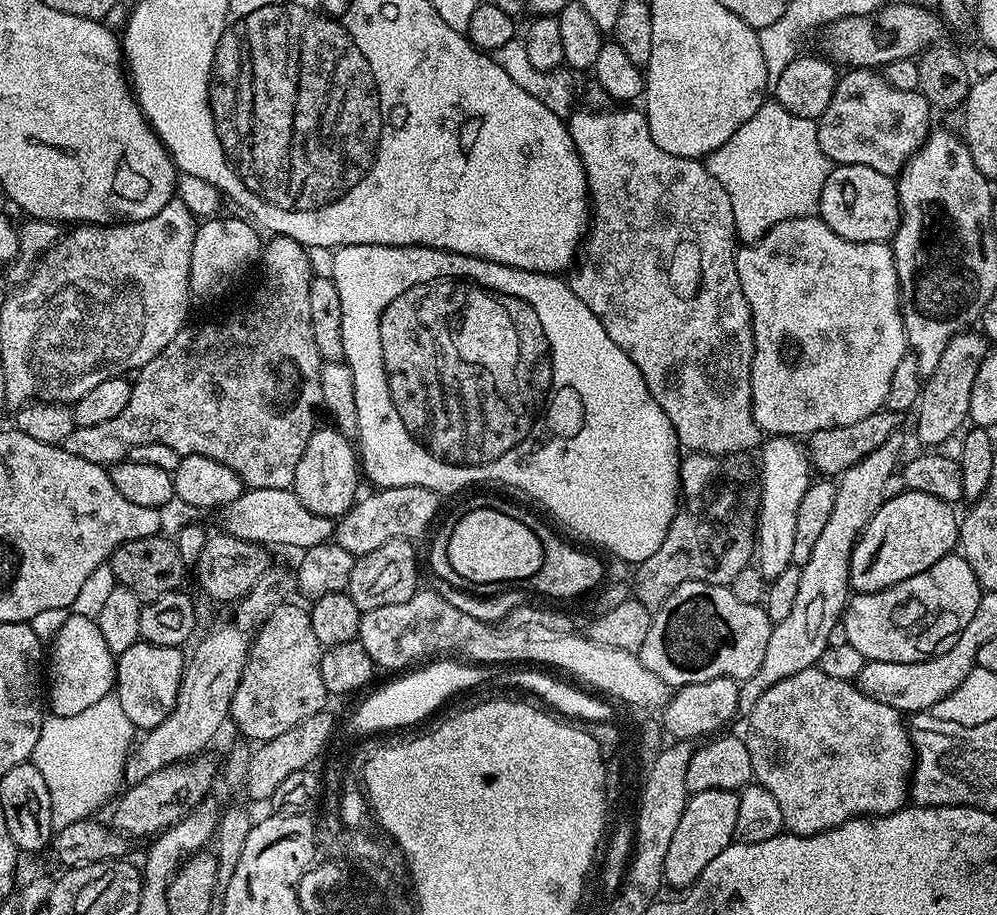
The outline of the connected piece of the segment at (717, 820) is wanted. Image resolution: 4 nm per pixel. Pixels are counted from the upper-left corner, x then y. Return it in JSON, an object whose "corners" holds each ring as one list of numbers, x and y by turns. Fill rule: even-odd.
{"corners":[[702,790,689,795,686,806,682,810,682,818,678,818,671,825,674,839,670,841,670,850,666,854,664,867,664,884,667,887,687,890,692,883,726,850,728,844,733,843,736,831,734,821,738,818,739,791,730,790]]}

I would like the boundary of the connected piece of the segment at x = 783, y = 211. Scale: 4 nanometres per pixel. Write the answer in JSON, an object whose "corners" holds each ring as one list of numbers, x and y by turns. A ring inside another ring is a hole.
{"corners":[[766,102,750,122,742,122,728,142,707,156,706,167,730,197,737,237,749,245,761,240,778,222,816,216,822,186,834,165,818,146,816,121,798,118,781,104]]}

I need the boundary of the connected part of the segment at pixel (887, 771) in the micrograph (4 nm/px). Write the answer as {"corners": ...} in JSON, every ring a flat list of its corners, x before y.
{"corners":[[816,666,807,668,790,678,782,678,782,682,774,682,774,686,770,686,760,695,751,712,747,713,746,720,748,720,746,743,750,750,750,766,755,783,760,784,766,790,770,790,770,794,774,796,779,809,782,810,784,827,791,835,813,836,819,832,837,828,840,824,845,824,847,820,856,819,857,816,885,816,905,807,910,796,910,777,914,767,914,753,909,725,901,712,870,698,866,694,862,694,855,683,830,678,829,675,820,672,820,669]]}

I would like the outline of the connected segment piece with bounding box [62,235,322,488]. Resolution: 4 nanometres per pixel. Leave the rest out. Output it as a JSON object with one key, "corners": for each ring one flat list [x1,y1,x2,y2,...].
{"corners":[[273,235,269,240,272,241,269,244,267,241,262,248,264,289,261,290,260,297,245,312,236,312,233,316,218,321,217,324,200,324,197,328,184,327,149,364,145,364,143,368,139,369,126,410,122,410,122,414,117,414,115,418,110,418,110,422,98,422,98,426,74,429,64,439,62,446,66,451,78,458,86,458,86,462,111,466,119,464,121,460,125,459,128,452,134,450,134,446,161,444,170,446,170,450,174,450,180,457,202,454,206,458,214,458,214,462,222,462,222,466,230,466,230,470,234,470,234,474,238,474,240,481,248,488,292,487,294,470,298,470,298,462,306,450,306,442,310,442,310,438,316,432,318,427,316,415,321,415,322,412,322,382,320,381,322,361,318,354,318,346,314,346,314,330,310,330,310,282,314,269,312,269,311,262,308,261,309,249,305,248,303,244,299,244,294,238]]}

